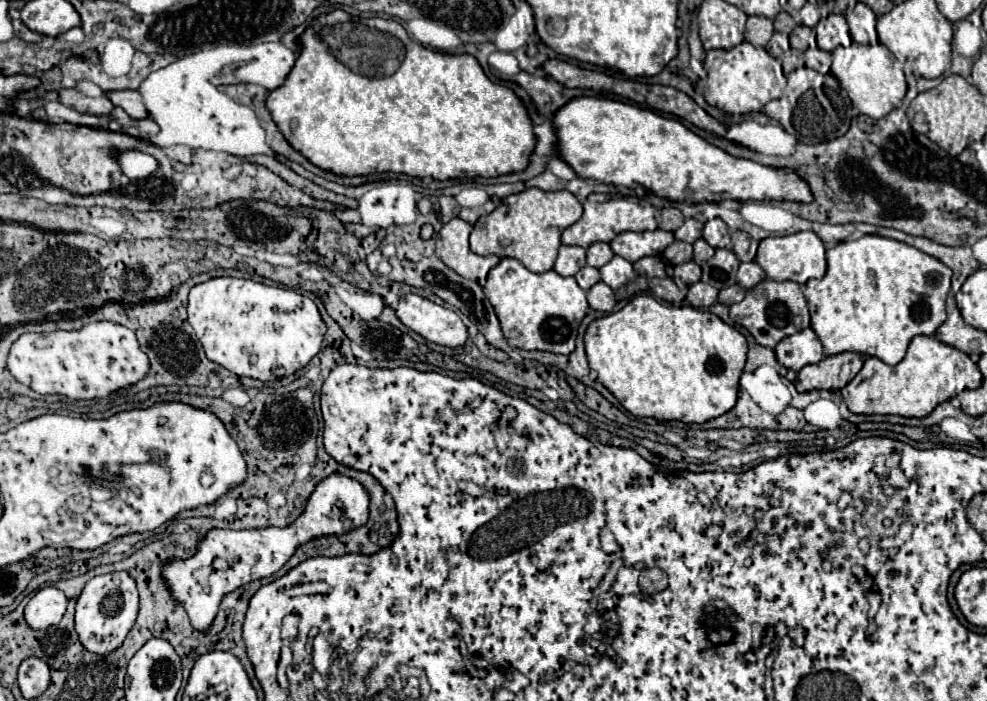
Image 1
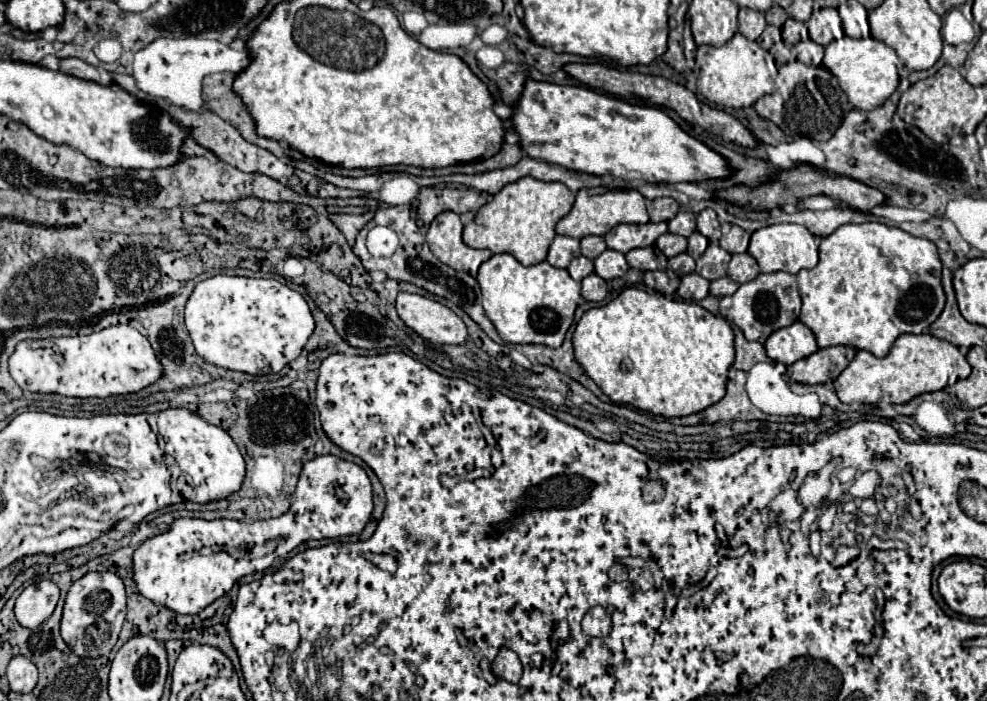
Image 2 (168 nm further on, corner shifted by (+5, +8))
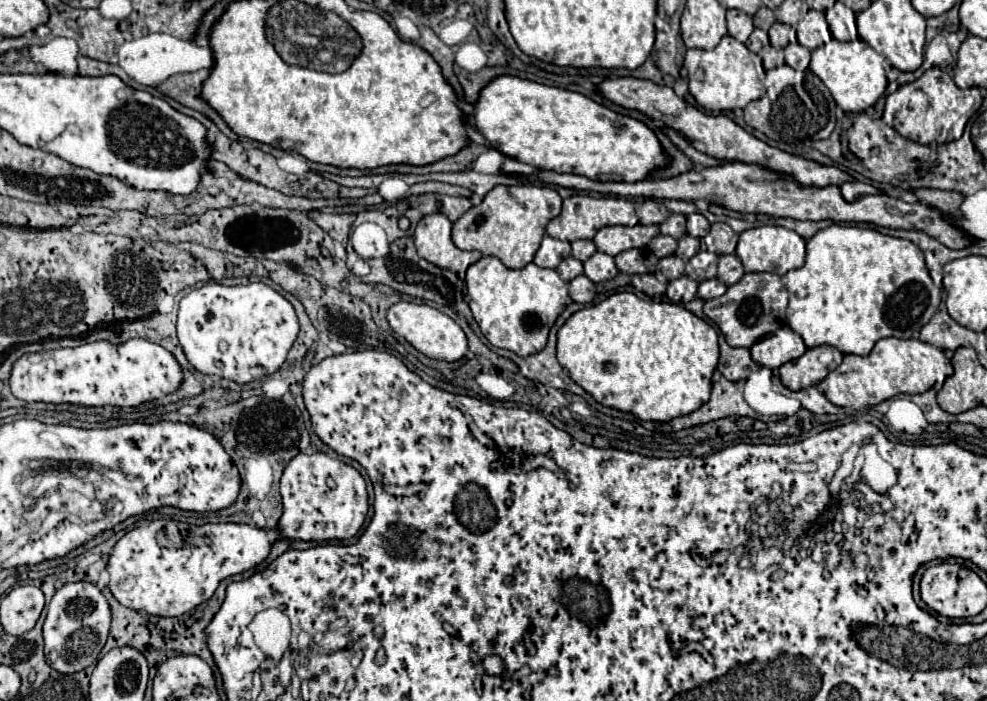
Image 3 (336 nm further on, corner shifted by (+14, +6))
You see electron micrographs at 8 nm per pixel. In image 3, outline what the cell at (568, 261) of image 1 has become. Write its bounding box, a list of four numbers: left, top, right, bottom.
[534,235,570,269]

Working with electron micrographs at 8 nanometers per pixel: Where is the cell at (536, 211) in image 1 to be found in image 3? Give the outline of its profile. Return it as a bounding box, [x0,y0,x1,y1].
[452,185,562,269]

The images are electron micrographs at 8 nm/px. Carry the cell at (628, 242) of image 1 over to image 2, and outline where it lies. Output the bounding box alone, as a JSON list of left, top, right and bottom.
[605,223,667,253]

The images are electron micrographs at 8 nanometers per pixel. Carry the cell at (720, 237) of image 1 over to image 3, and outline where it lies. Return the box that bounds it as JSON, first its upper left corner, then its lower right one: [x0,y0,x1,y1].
[686,213,710,239]

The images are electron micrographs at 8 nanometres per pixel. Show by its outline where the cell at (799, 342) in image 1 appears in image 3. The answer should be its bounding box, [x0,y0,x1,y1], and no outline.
[750,327,806,369]

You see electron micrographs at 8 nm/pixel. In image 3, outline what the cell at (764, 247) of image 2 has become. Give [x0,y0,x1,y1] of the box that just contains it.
[736,225,806,275]

